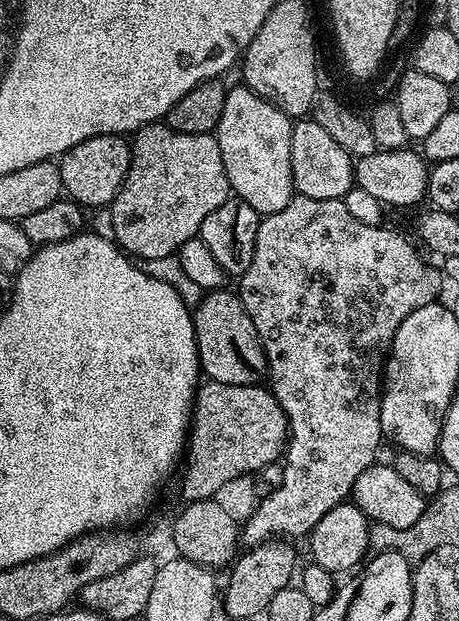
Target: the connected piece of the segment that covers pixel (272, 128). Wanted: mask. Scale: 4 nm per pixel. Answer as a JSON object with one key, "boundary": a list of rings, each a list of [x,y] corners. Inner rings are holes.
{"boundary":[[[228,87],[225,98],[225,110],[221,110],[219,125],[214,130],[215,140],[221,150],[221,162],[225,162],[225,174],[231,184],[232,193],[238,199],[249,202],[260,217],[285,210],[285,206],[296,195],[293,166],[289,162],[289,138],[291,137],[292,117],[286,116],[276,104],[270,104],[249,87]]]}

